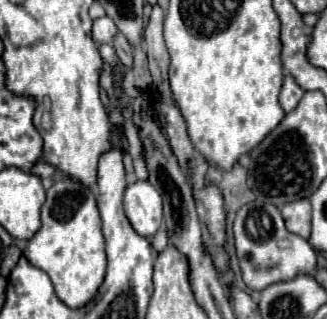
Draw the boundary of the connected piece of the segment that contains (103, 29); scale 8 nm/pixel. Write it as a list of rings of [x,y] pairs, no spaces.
[[[101,17],[101,19],[95,19],[95,21],[93,21],[91,37],[93,37],[97,43],[111,43],[113,37],[115,37],[115,33],[117,33],[117,27],[115,27],[113,19]]]

